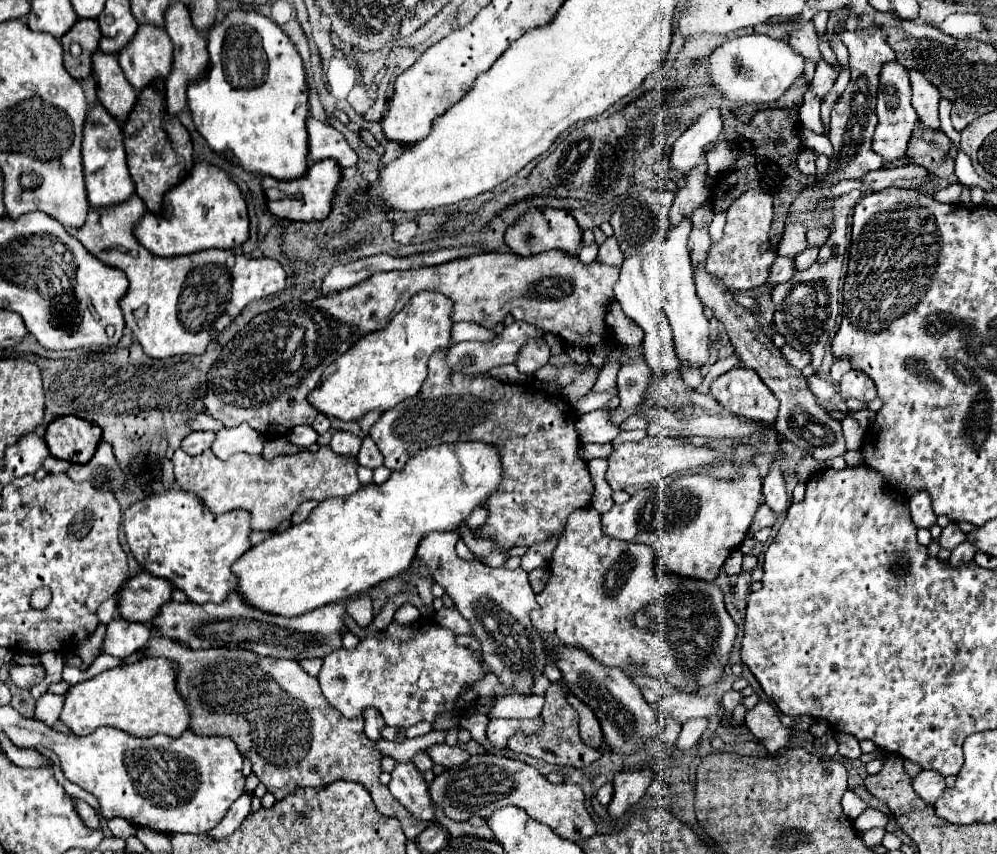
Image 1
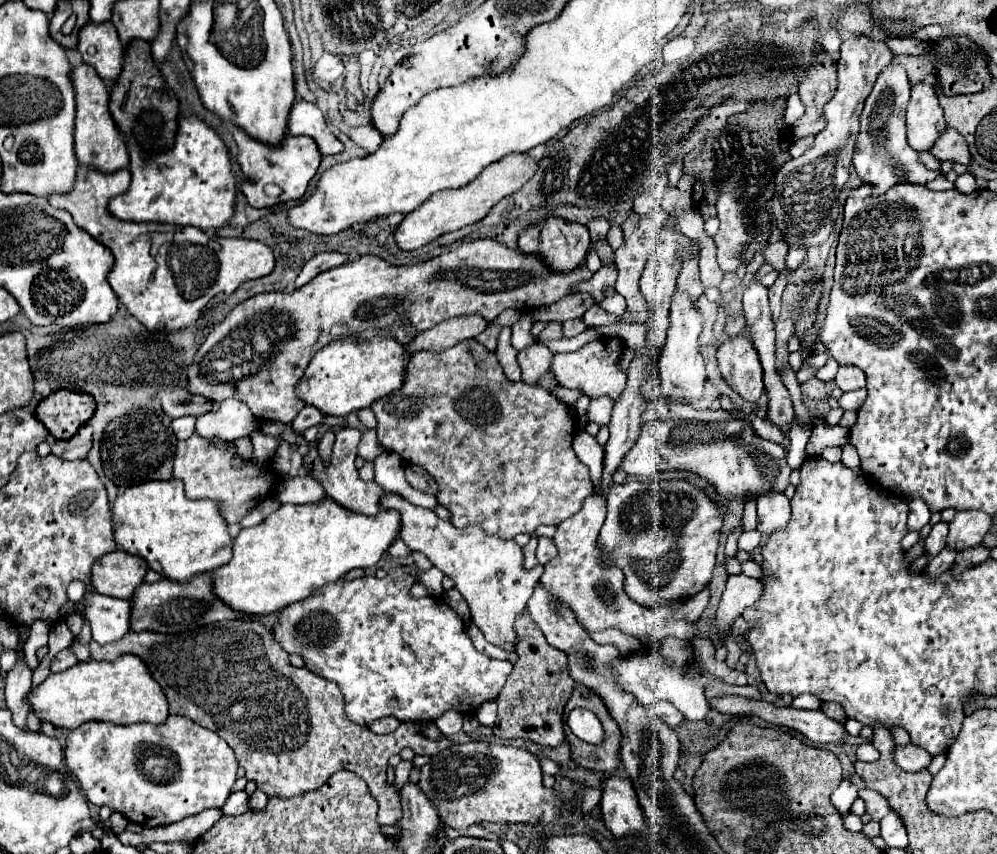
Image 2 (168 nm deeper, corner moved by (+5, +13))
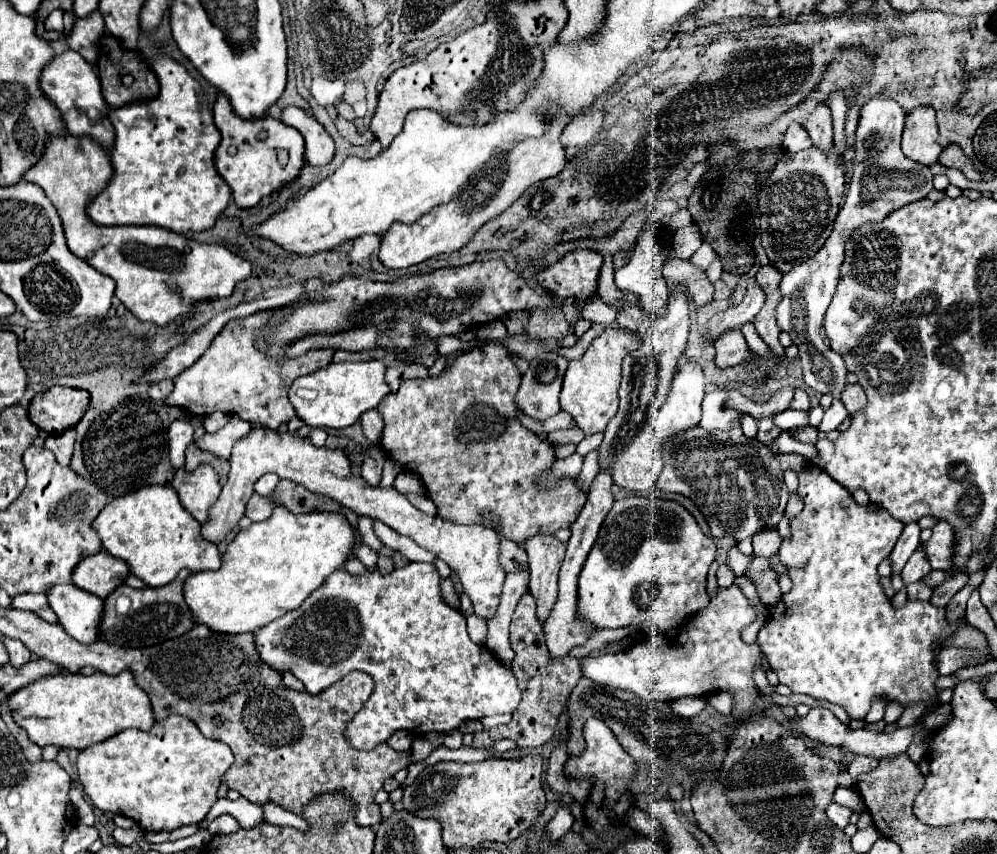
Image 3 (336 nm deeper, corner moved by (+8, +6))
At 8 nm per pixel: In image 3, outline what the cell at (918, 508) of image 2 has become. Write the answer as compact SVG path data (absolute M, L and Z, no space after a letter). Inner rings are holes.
M907 523L893 553L889 555L889 559L893 561L893 573L901 573L903 565L907 563L907 559L913 555L913 551L919 547L919 533L921 533L921 527L917 523Z

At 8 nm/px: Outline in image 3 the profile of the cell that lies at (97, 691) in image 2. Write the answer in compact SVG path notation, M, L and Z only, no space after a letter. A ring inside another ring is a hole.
M121 671L119 675L93 673L89 677L81 673L47 675L15 691L9 699L9 709L13 711L15 723L41 747L57 745L63 749L83 749L123 729L137 727L149 731L155 725L151 699L141 687L137 687L131 671Z

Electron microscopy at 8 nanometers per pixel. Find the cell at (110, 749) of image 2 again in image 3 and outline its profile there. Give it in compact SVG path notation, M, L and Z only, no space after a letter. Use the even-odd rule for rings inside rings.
M171 715L163 721L157 721L151 731L125 729L101 743L85 747L77 755L77 779L91 799L91 803L113 815L131 817L145 833L173 831L183 825L199 823L211 811L217 801L217 789L221 777L233 765L233 753L225 743L207 739L191 719L181 715Z

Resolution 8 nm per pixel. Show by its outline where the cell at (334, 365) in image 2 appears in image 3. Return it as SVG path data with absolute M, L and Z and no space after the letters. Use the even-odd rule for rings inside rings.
M373 359L369 363L331 363L315 373L297 377L289 389L289 401L309 427L345 429L359 421L365 411L375 409L389 393L385 365Z

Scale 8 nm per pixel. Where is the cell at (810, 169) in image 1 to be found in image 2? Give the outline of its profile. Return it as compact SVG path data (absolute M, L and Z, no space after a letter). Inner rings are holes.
M820 50L818 58L820 60L810 66L808 76L804 76L802 84L798 86L798 94L806 112L792 128L796 138L804 138L824 130L824 106L830 102L838 86L838 70L832 58L826 54L826 50Z

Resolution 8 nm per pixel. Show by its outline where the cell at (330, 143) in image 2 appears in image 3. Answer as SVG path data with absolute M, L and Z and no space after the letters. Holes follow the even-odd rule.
M285 107L281 111L281 121L293 129L297 129L305 139L305 161L307 165L327 165L335 155L335 141L323 129L323 125L307 115L307 111L299 107Z

